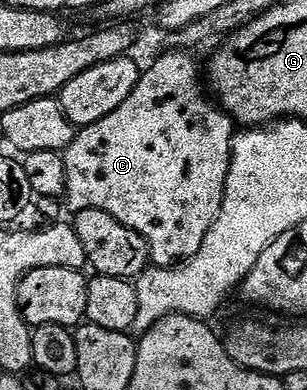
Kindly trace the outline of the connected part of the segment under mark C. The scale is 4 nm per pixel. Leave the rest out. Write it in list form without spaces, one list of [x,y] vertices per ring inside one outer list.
[[[182,49],[162,52],[147,70],[145,67],[139,73],[132,96],[128,96],[116,112],[108,112],[104,120],[81,127],[64,152],[65,201],[70,201],[78,210],[89,206],[100,208],[116,216],[120,224],[140,232],[150,245],[150,260],[156,266],[172,266],[200,252],[208,228],[212,228],[216,216],[220,216],[230,167],[230,146],[234,143],[236,123],[208,97],[203,71],[202,74],[198,71],[198,62],[193,57],[193,53]]]

